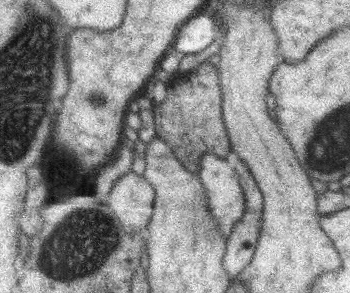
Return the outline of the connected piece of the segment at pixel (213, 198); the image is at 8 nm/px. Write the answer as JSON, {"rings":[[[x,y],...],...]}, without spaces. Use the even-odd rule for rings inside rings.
{"rings":[[[204,153],[199,161],[198,177],[204,187],[207,209],[218,222],[220,234],[226,238],[240,214],[244,212],[244,195],[238,176],[230,168],[227,159],[217,154]]]}

